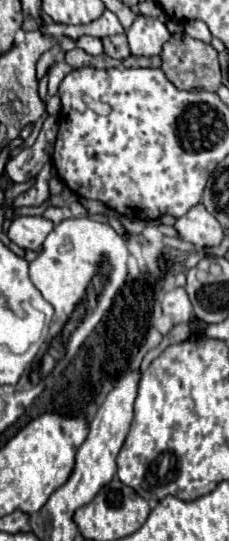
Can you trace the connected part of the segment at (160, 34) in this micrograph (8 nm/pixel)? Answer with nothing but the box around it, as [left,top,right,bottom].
[127,16,169,56]

